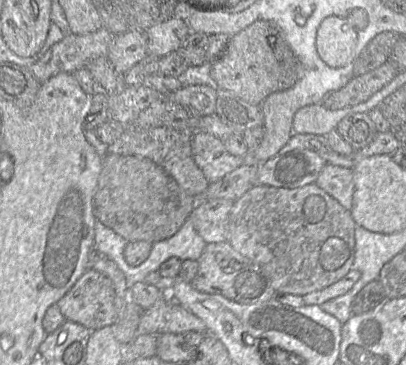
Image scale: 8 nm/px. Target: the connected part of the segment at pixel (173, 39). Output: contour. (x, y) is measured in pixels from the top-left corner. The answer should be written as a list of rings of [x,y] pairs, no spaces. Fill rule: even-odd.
[[[174,16],[151,26],[146,30],[148,54],[162,57],[178,51],[190,32],[188,22]]]

